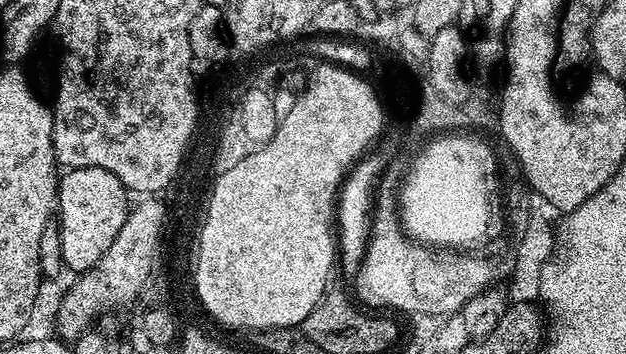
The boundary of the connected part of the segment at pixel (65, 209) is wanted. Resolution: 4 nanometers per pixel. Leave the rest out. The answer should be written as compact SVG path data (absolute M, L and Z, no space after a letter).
M101 167L88 169L69 169L59 177L57 194L57 220L61 231L61 255L66 268L74 273L86 273L109 251L117 231L125 227L129 212L127 205L129 191L109 171Z

